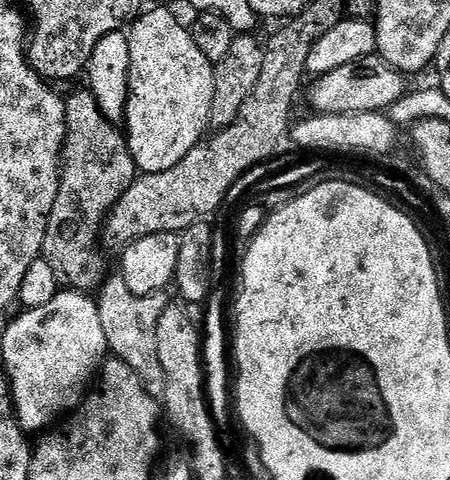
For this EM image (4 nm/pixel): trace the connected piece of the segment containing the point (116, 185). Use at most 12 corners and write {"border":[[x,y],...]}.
{"border":[[67,93],[42,260],[88,294],[109,275],[104,221],[135,182],[127,135]]}

